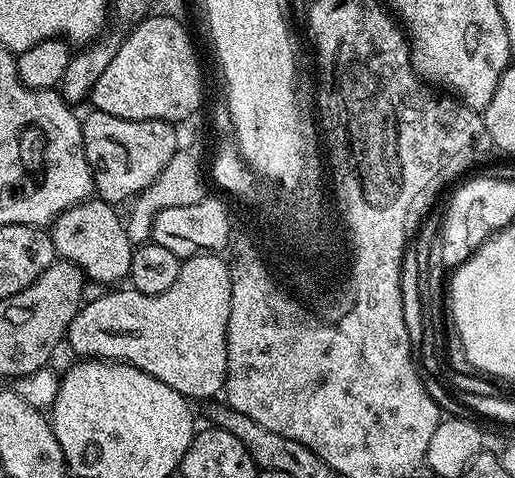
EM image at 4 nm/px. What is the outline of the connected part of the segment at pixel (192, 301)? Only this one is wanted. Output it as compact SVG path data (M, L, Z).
M218 254L188 256L182 260L180 274L176 282L164 290L164 294L140 294L140 290L129 286L118 286L106 290L103 296L95 300L87 299L78 309L76 318L72 318L66 332L65 343L78 358L101 358L120 364L131 364L144 370L152 378L172 386L180 395L191 401L206 400L223 391L226 387L228 370L228 310L232 306L232 282L229 263Z

